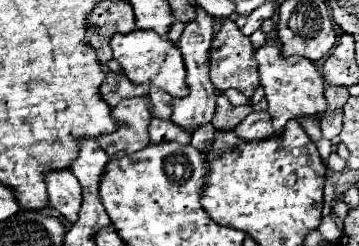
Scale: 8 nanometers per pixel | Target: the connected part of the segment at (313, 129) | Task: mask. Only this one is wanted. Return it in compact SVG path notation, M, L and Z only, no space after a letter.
M301 116L301 118L297 118L297 120L301 122L303 130L307 132L307 136L309 136L313 142L317 142L317 140L321 138L321 130L319 130L319 124L317 124L315 120L311 120L311 118L305 118L305 116Z

